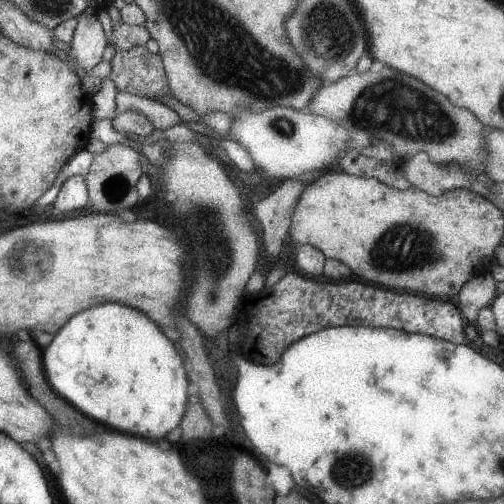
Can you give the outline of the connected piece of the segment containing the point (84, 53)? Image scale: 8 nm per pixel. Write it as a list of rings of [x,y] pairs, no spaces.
[[[84,14],[84,16],[78,16],[73,40],[70,43],[74,48],[78,66],[82,70],[90,70],[102,61],[102,52],[110,42],[107,40],[98,18]]]

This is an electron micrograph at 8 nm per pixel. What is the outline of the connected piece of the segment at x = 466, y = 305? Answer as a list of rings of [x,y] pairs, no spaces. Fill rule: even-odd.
[[[491,272],[480,273],[472,276],[472,279],[464,284],[463,290],[456,296],[457,303],[460,304],[460,312],[470,324],[475,324],[478,312],[489,306],[497,295],[496,280]]]

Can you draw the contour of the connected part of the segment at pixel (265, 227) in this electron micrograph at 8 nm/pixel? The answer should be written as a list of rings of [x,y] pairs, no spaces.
[[[312,170],[294,178],[283,179],[282,184],[268,198],[256,202],[256,206],[252,208],[251,211],[262,224],[264,250],[268,256],[278,258],[280,255],[302,190],[320,178],[322,173],[323,171]]]

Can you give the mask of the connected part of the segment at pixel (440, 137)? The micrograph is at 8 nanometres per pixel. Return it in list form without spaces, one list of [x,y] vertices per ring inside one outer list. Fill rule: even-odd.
[[[374,60],[370,70],[366,72],[352,73],[336,82],[325,83],[312,96],[310,104],[305,109],[312,114],[328,117],[330,120],[341,124],[350,132],[350,142],[344,146],[344,150],[357,149],[361,151],[364,147],[372,144],[374,140],[384,140],[392,146],[392,150],[405,160],[408,156],[428,152],[432,161],[436,164],[458,164],[466,172],[474,172],[477,178],[485,178],[484,160],[488,156],[486,152],[486,140],[484,134],[489,132],[482,121],[466,108],[458,108],[444,93],[433,89],[431,85],[416,77],[398,72],[387,64]]]

